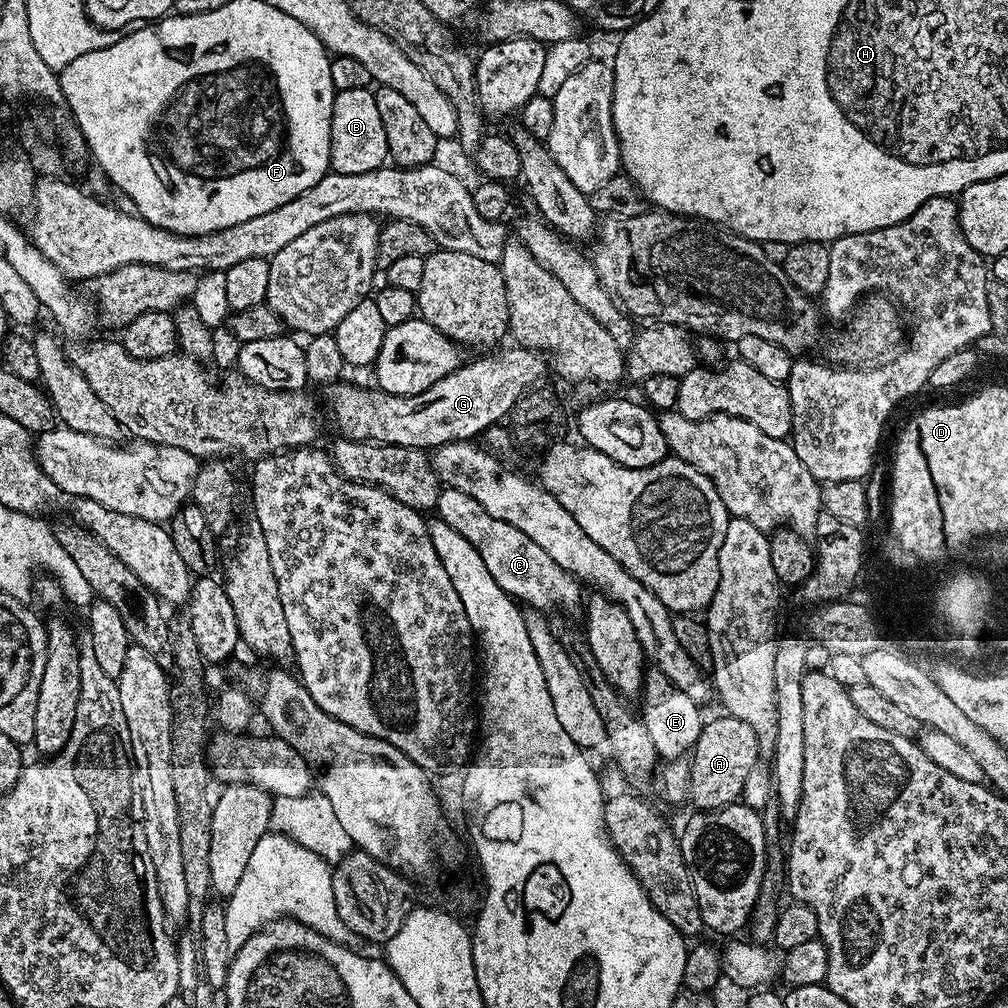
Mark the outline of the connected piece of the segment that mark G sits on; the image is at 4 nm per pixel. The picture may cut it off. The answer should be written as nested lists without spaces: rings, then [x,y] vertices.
[[[511,347],[481,355],[484,357],[473,364],[461,363],[429,389],[409,396],[386,393],[372,386],[363,388],[360,384],[330,384],[323,389],[322,408],[346,440],[375,441],[423,450],[435,450],[457,440],[472,442],[483,437],[488,429],[497,427],[503,421],[500,419],[503,416],[505,419],[516,403],[543,381],[540,379],[544,371],[549,371],[549,361],[535,348]]]

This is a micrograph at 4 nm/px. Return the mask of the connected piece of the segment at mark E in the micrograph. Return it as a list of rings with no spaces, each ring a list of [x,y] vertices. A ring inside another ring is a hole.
[[[649,667],[644,673],[644,686],[639,693],[638,715],[643,720],[646,730],[650,733],[650,742],[654,742],[654,750],[661,761],[679,760],[687,757],[698,742],[699,732],[705,724],[705,717],[700,717],[701,705],[690,700],[670,679]]]

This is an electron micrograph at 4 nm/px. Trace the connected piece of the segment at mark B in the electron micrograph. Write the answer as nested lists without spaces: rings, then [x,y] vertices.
[[[333,55],[331,61],[330,78],[339,90],[334,98],[330,122],[331,171],[338,174],[366,174],[375,168],[383,168],[389,159],[386,130],[382,126],[382,117],[378,115],[375,91],[371,87],[364,88],[373,83],[370,70],[349,56]]]

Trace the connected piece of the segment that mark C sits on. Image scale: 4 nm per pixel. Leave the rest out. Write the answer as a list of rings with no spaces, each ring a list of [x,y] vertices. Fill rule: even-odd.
[[[445,487],[437,498],[435,511],[439,519],[445,520],[482,556],[486,570],[490,570],[494,582],[502,586],[513,600],[523,602],[533,609],[540,610],[543,604],[561,604],[564,608],[572,608],[580,600],[582,584],[537,546],[531,538],[526,538],[522,530],[514,530],[510,522],[502,522],[498,518],[490,518],[486,510],[460,490]]]

